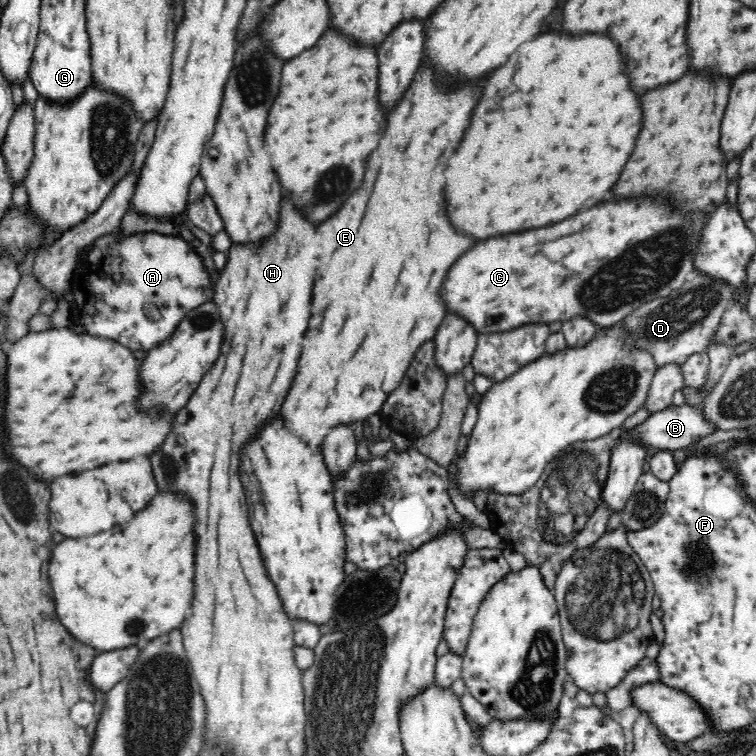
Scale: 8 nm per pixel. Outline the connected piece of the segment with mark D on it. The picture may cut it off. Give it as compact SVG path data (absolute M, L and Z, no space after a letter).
M699 273L669 296L641 304L619 324L631 336L635 346L651 352L658 369L672 362L680 364L691 354L702 352L712 344L724 311L736 302L736 293L732 284Z

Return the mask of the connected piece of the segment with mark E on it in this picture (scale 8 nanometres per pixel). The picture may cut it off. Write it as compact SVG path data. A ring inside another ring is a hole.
M422 66L390 114L386 132L368 158L362 186L332 218L316 228L318 276L312 288L312 302L308 304L308 332L300 348L296 378L281 408L287 429L294 436L301 436L314 452L322 451L326 436L334 428L364 423L368 416L381 412L388 394L402 382L416 350L433 338L447 314L438 294L440 286L450 266L474 246L474 240L448 224L442 198L444 170L470 124L484 84L486 80L480 80L458 90L442 90L436 74Z

